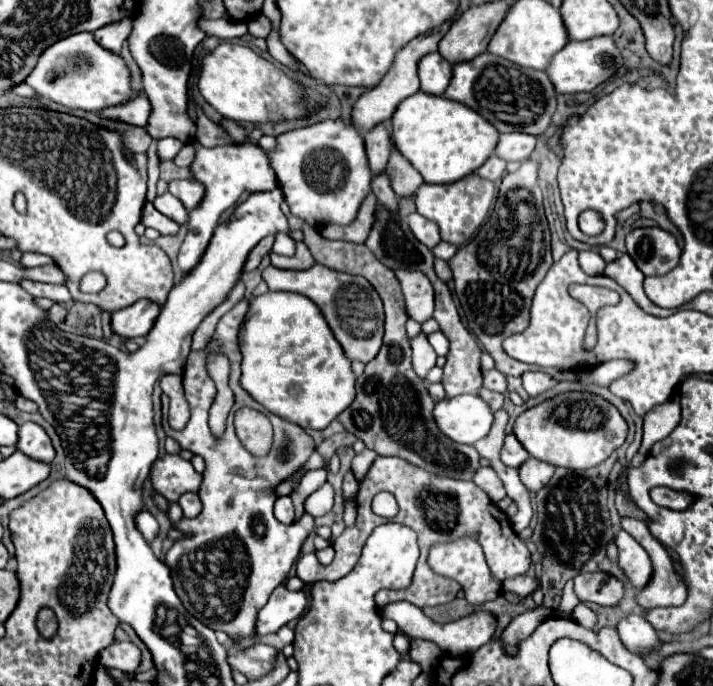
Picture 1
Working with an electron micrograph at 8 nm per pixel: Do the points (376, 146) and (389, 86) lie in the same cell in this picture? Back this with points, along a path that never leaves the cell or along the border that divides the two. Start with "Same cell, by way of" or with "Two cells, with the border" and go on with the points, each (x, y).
Two cells, with the border (370, 130), (382, 123), (389, 124)

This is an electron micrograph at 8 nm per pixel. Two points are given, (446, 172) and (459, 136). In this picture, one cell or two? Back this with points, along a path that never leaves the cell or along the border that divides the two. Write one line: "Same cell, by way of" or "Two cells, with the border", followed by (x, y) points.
Same cell, by way of (440, 162)

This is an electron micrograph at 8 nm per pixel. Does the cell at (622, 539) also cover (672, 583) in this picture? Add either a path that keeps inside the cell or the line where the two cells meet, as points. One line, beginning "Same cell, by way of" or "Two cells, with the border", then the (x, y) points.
Two cells, with the border (623, 530), (631, 534), (643, 546), (653, 563), (654, 572), (651, 581), (645, 588), (639, 590)

